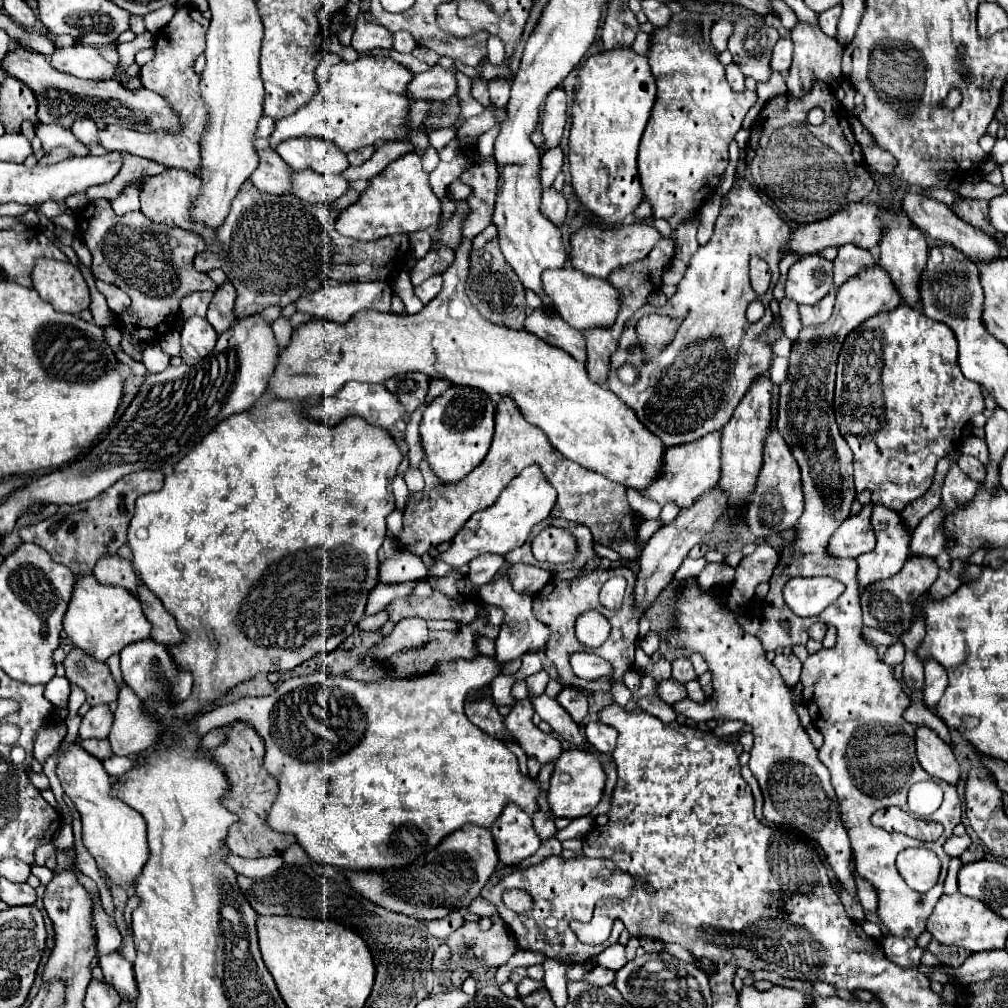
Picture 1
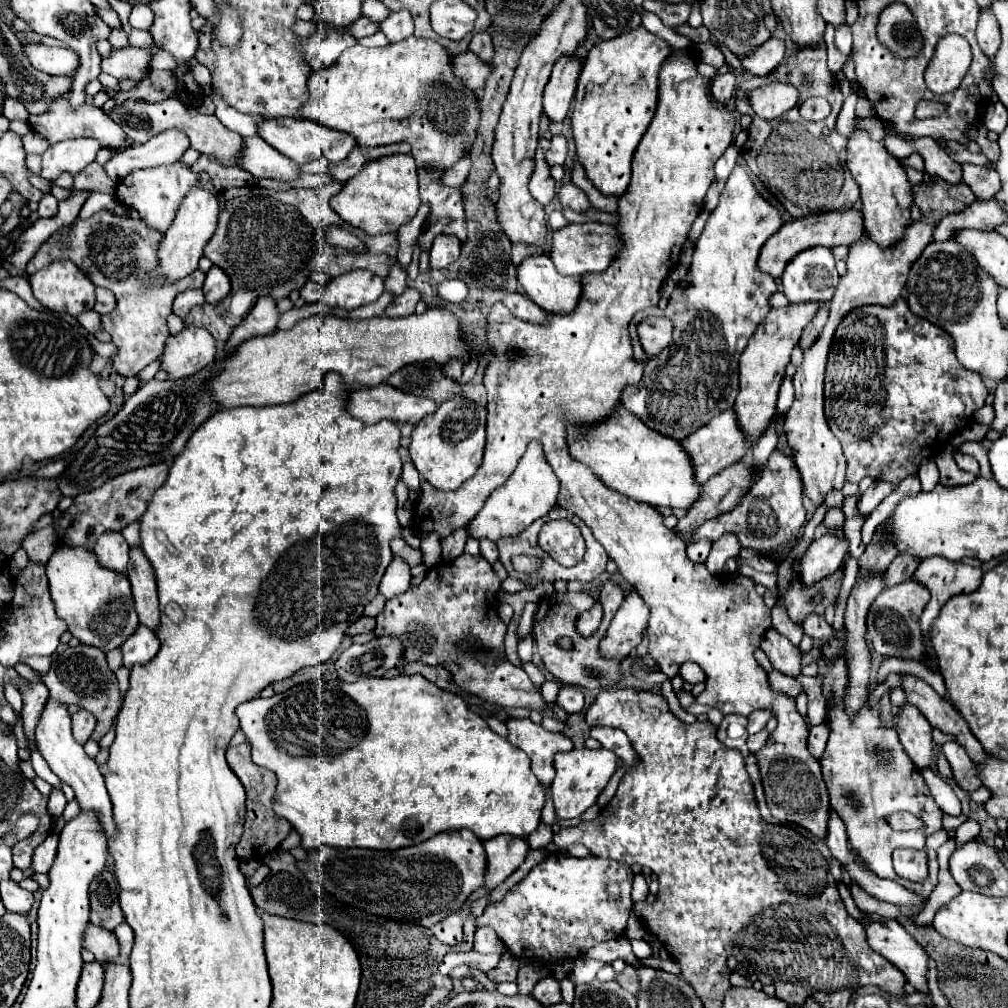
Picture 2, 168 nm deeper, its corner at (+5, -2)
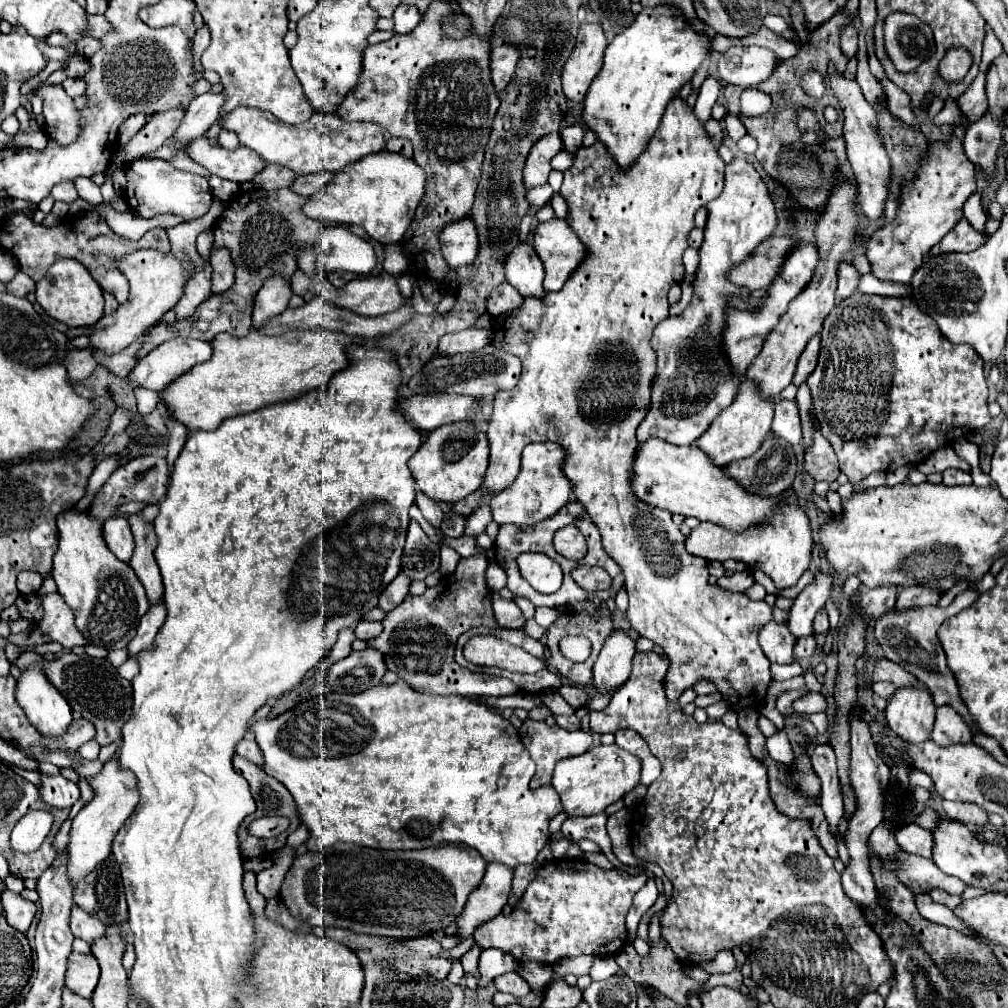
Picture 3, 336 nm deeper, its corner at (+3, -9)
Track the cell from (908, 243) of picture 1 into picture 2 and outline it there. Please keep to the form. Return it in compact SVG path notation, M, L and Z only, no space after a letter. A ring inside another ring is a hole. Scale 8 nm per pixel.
M855 123L853 133L847 139L847 167L861 189L861 213L865 233L875 239L881 247L895 245L911 223L909 205L913 203L911 183L899 159L887 151L883 141L871 139L869 133Z

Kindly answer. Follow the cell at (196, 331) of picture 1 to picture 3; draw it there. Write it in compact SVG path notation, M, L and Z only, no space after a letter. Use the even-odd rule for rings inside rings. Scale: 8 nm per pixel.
M173 338L151 350L139 360L131 370L131 380L137 386L163 392L181 374L189 372L193 366L211 360L213 348L203 340L181 340Z

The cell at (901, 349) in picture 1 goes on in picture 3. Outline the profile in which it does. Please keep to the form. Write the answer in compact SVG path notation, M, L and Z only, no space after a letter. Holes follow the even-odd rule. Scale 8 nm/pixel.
M855 292L847 300L839 302L831 314L827 316L823 330L821 330L821 354L819 354L819 364L807 378L807 384L811 388L813 396L813 408L815 416L821 424L823 436L831 442L835 448L835 454L839 458L841 472L849 478L851 484L857 484L871 472L893 472L899 466L915 466L925 462L935 450L943 448L945 444L955 442L961 436L973 434L973 432L983 432L985 426L991 422L991 414L987 410L987 382L983 374L983 360L975 356L975 350L969 348L967 344L951 344L949 340L943 338L939 332L935 320L931 320L927 314L919 312L917 304L911 298L887 298L887 296L871 296L871 294L861 294Z

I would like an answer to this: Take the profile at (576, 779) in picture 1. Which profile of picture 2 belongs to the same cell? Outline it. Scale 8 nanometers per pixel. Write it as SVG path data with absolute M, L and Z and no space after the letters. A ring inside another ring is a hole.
M573 749L567 753L557 753L555 757L555 779L551 783L551 799L555 803L557 819L581 817L585 809L597 803L599 793L605 789L613 773L617 771L619 757L609 749Z

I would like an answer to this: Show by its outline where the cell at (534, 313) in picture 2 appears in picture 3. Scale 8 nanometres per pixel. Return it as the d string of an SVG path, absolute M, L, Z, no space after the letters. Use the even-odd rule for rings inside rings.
M503 282L503 286L499 286L499 288L495 288L495 292L491 292L491 298L487 300L487 310L491 316L517 312L521 308L523 308L523 298L507 282Z

